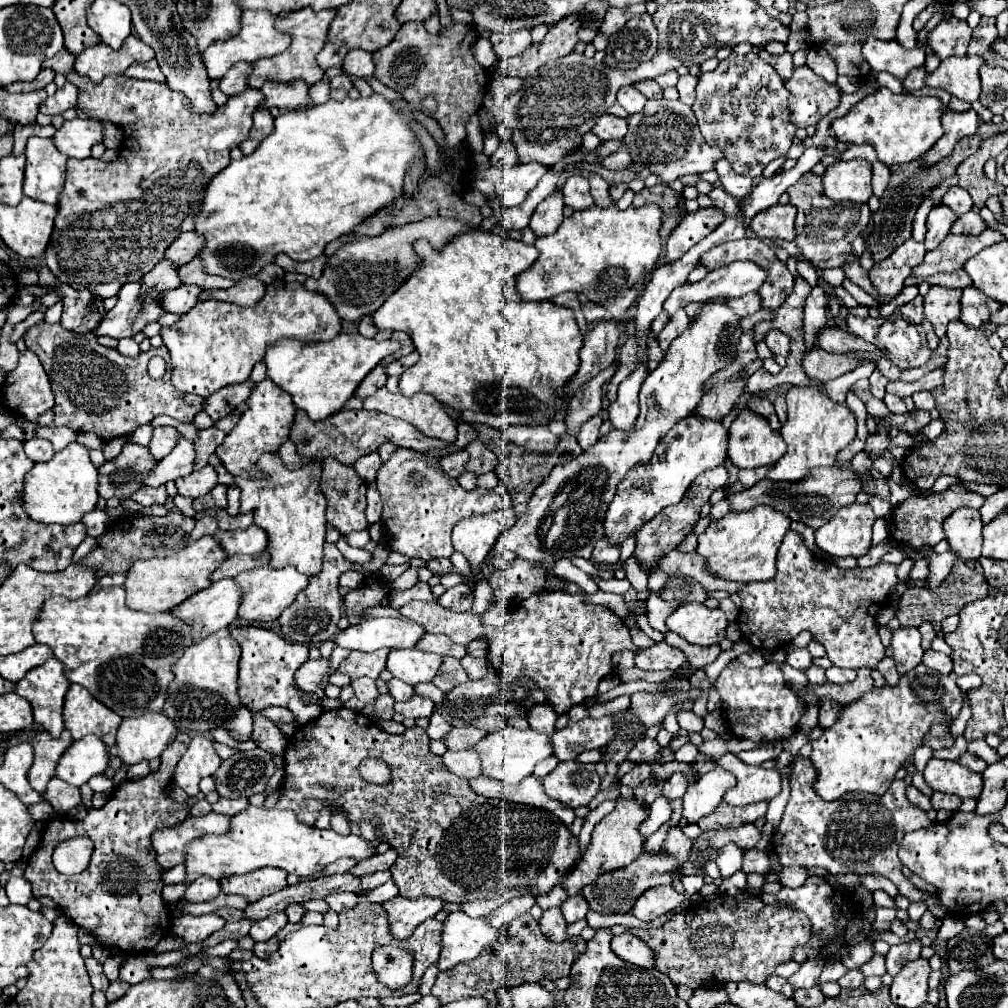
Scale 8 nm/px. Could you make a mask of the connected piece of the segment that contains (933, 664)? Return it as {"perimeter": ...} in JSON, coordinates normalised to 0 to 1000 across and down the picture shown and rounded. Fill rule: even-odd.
{"perimeter":[[[920,645],[916,649],[916,659],[920,663],[926,663],[934,669],[943,669],[943,653],[939,649],[934,649],[934,647],[928,647],[928,645]]]}

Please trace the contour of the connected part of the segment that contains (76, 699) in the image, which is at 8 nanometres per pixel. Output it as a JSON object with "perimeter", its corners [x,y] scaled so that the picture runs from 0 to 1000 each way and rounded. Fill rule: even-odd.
{"perimeter":[[[70,679],[64,690],[63,714],[74,734],[86,728],[96,728],[106,740],[110,740],[114,736],[114,730],[122,712],[112,704],[108,704],[98,694],[94,694],[88,688],[88,685],[84,685],[82,681]]]}

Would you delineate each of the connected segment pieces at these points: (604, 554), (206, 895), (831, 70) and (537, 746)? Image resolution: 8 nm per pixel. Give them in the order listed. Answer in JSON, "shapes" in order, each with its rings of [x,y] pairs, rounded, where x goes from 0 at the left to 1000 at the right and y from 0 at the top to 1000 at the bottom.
{"shapes":[[[[602,534],[590,538],[590,546],[588,546],[588,554],[586,558],[602,558],[602,560],[610,560],[616,552],[616,544],[606,540]]],[[[197,869],[195,873],[191,873],[191,875],[186,879],[184,893],[188,893],[188,895],[203,895],[203,893],[215,891],[217,885],[219,885],[217,873],[207,871],[207,869]]],[[[811,46],[803,48],[803,52],[801,52],[801,65],[809,73],[813,73],[814,77],[818,77],[820,81],[828,83],[828,79],[830,79],[830,67],[826,63],[826,58],[822,54],[818,54],[818,48],[811,48]]],[[[501,720],[489,728],[483,728],[483,732],[473,736],[471,744],[477,748],[477,762],[481,770],[493,772],[497,776],[513,778],[529,766],[533,756],[549,748],[549,738],[547,738],[547,728],[539,728],[529,722],[515,724],[509,720]]]]}

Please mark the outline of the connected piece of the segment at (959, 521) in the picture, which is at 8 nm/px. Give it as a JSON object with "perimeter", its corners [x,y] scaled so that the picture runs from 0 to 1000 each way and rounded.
{"perimeter":[[[951,504],[936,518],[936,526],[939,530],[939,538],[943,540],[943,548],[951,554],[971,554],[973,552],[973,526],[975,520],[971,516],[971,506],[967,504]]]}

